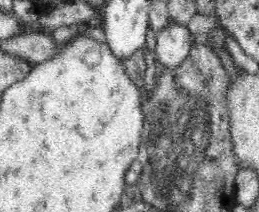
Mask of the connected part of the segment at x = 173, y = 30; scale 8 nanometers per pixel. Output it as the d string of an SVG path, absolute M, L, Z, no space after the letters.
M175 22L158 35L154 57L166 67L176 68L187 59L198 40L189 25Z

